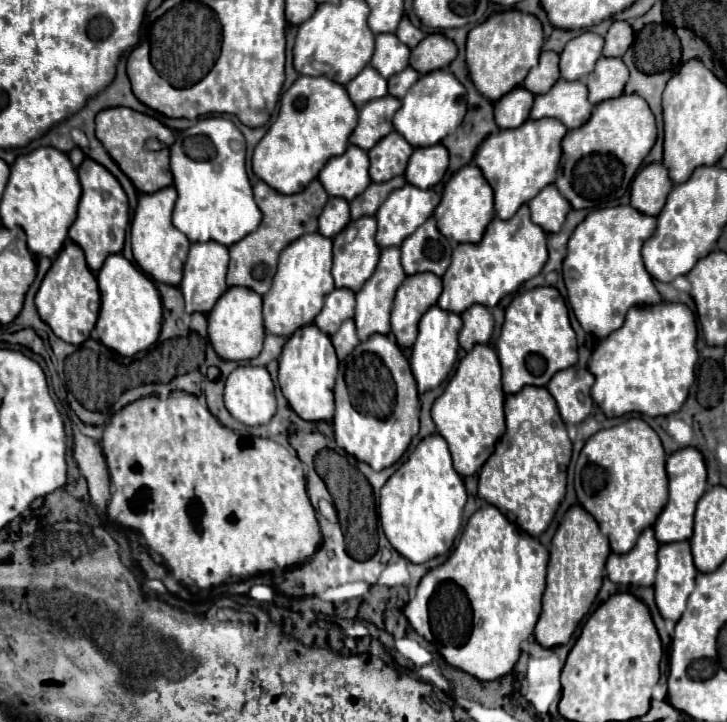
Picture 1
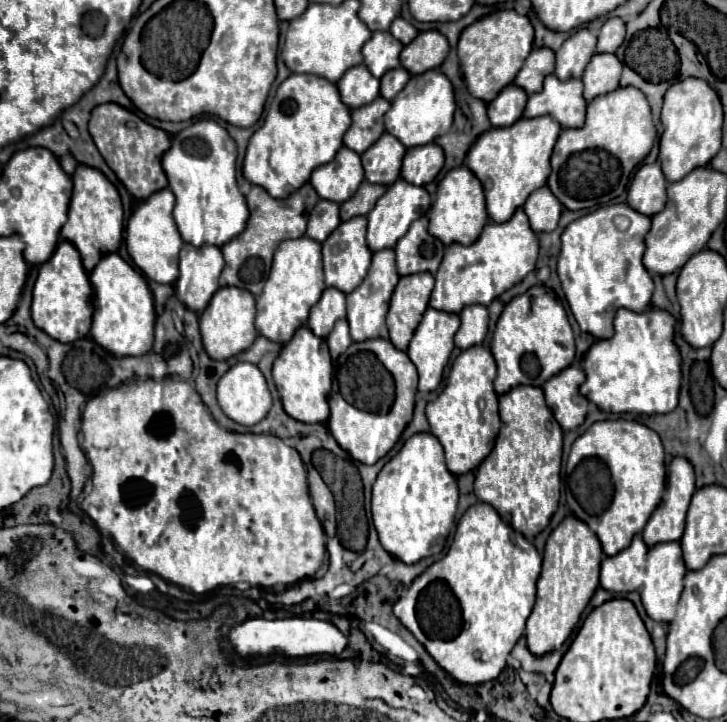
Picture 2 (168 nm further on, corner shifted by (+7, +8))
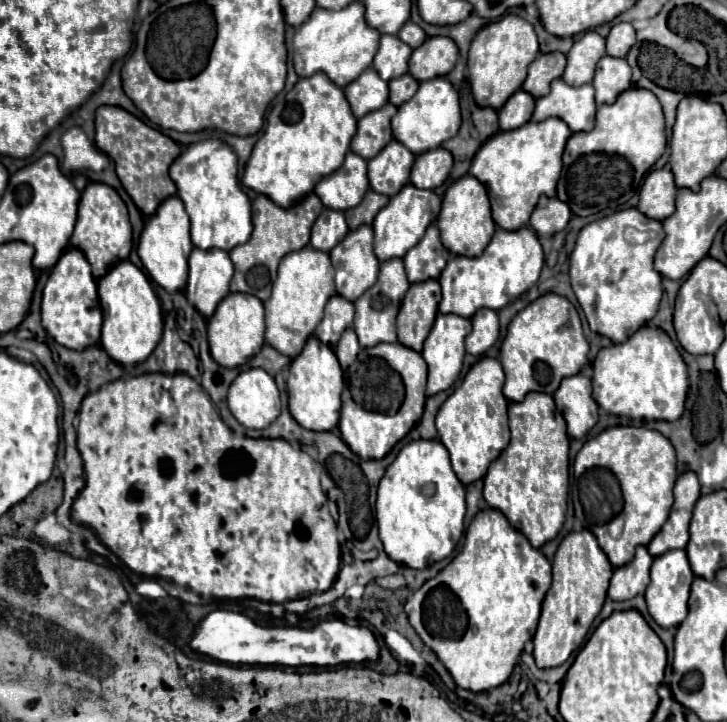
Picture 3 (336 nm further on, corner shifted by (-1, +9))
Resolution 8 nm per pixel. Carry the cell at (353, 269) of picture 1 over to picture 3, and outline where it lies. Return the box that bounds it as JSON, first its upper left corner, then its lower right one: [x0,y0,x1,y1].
[330,225,378,301]

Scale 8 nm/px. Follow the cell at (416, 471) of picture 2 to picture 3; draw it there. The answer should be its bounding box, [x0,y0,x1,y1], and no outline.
[376,439,464,569]

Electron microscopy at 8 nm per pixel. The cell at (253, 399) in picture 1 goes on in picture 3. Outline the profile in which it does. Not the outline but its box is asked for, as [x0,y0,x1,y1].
[228,369,280,429]

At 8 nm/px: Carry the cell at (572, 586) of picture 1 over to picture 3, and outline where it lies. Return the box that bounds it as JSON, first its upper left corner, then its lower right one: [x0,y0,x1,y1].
[534,531,612,669]

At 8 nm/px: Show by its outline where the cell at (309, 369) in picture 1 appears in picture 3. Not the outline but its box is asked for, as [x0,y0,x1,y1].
[288,337,344,431]

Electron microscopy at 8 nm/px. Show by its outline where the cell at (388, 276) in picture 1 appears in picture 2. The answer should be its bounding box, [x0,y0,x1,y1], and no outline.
[346,248,398,342]

